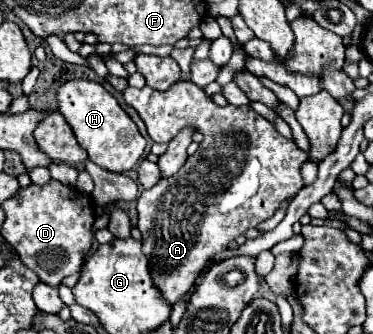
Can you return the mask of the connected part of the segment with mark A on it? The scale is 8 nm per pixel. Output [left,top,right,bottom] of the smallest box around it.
[124,80,308,304]

